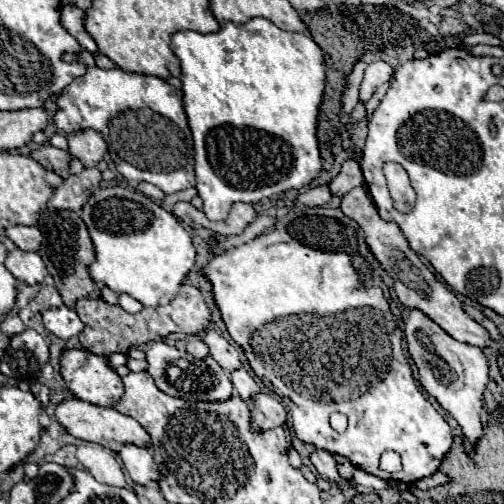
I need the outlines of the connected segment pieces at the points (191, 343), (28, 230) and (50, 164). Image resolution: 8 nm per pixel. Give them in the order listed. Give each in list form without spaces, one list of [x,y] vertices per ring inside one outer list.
[[[190,338],[188,342],[186,342],[186,352],[188,354],[192,354],[194,358],[208,358],[210,354],[208,354],[208,346],[200,340],[200,338]]]
[[[12,226],[6,230],[6,236],[22,250],[28,252],[38,252],[40,242],[42,242],[42,234],[36,226]]]
[[[40,146],[40,150],[32,152],[32,158],[40,162],[46,170],[54,170],[62,178],[70,176],[70,160],[72,156],[66,150],[58,150],[54,146]]]

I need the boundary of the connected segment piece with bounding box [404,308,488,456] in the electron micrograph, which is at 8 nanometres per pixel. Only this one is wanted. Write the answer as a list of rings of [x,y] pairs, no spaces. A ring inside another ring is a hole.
[[[410,310],[404,326],[408,340],[408,352],[418,366],[422,388],[432,394],[444,410],[448,410],[462,428],[462,444],[468,456],[474,454],[476,444],[482,438],[482,398],[488,384],[488,360],[484,352],[476,346],[462,344],[446,334],[434,320],[430,320],[420,310]]]

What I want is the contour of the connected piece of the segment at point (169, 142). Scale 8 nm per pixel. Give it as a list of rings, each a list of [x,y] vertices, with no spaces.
[[[98,66],[88,68],[88,72],[76,78],[64,92],[58,96],[58,112],[54,116],[54,124],[62,132],[78,132],[84,128],[98,130],[106,144],[112,160],[116,162],[116,170],[124,176],[130,186],[138,186],[140,182],[150,182],[158,186],[164,194],[174,194],[184,188],[192,188],[196,184],[194,176],[194,144],[192,132],[188,128],[184,104],[182,104],[182,90],[174,88],[162,78],[144,76],[124,72],[120,68],[100,70]]]

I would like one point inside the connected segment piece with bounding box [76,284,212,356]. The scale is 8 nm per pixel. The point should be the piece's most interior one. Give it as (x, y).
(109, 329)

